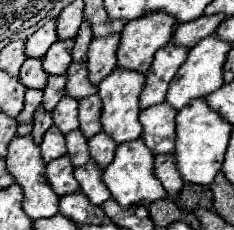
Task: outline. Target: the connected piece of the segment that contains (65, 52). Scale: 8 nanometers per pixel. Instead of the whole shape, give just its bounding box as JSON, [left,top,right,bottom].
[44,39,74,75]

